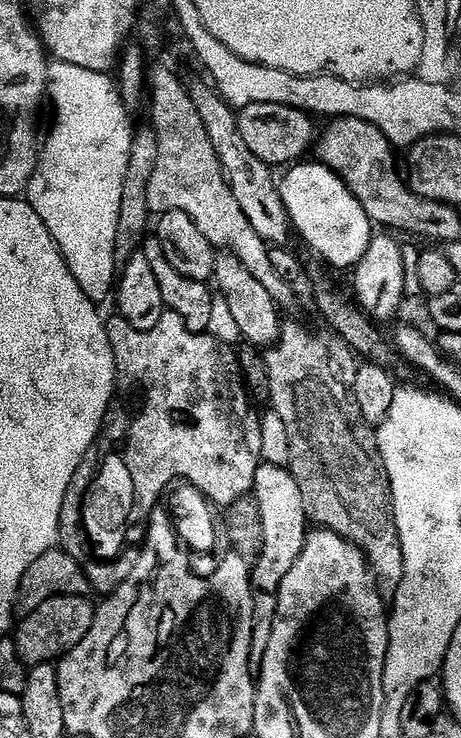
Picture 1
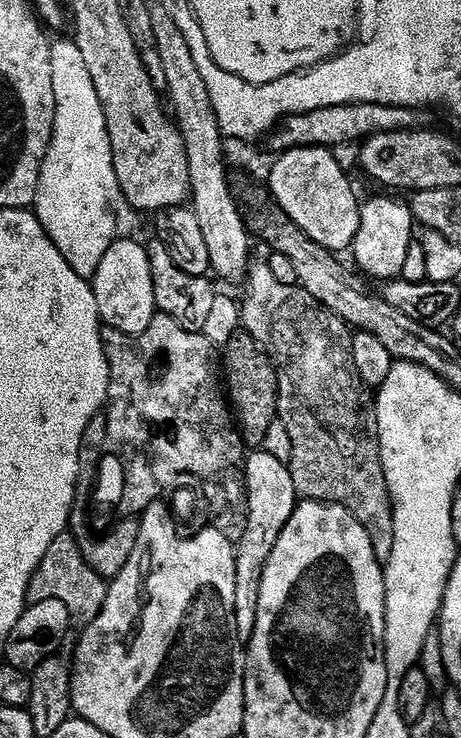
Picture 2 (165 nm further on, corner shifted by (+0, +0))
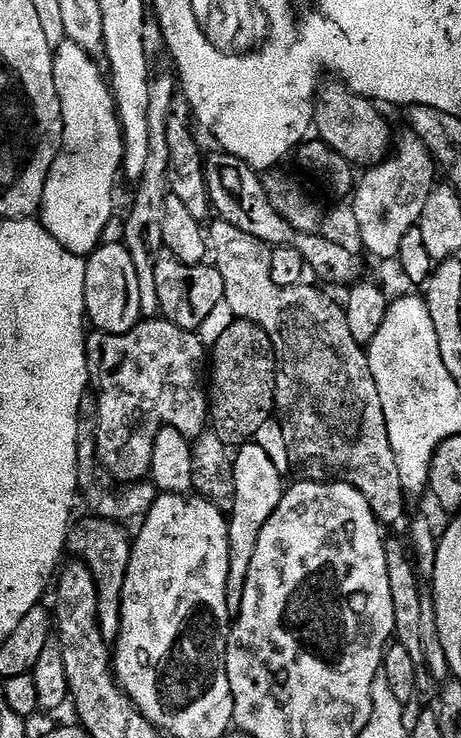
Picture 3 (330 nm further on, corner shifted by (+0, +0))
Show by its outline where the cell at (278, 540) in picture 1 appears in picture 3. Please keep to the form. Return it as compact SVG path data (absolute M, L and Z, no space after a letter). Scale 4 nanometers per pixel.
M255 442L243 444L234 456L234 498L230 505L228 520L228 545L230 546L230 574L228 575L228 611L239 613L242 606L242 594L246 590L246 574L250 574L250 562L254 559L254 550L258 547L258 534L262 526L270 522L278 502L284 496L285 477L281 474L269 454Z

